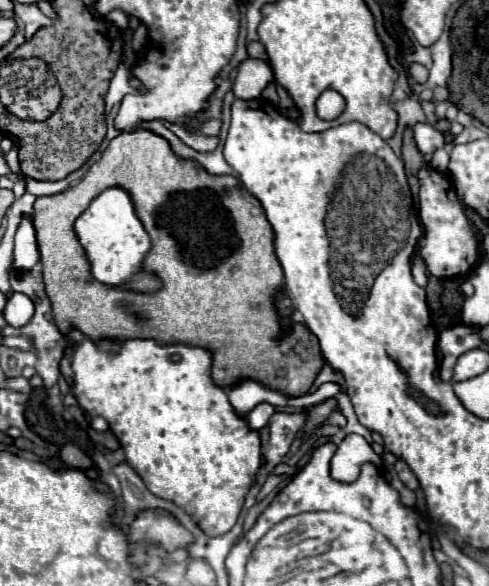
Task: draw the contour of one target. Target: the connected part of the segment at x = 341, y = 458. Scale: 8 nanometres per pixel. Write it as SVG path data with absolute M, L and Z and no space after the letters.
M346 435L331 459L330 475L342 483L352 483L360 475L362 463L374 463L376 467L384 467L382 455L378 455L370 443L360 435Z

